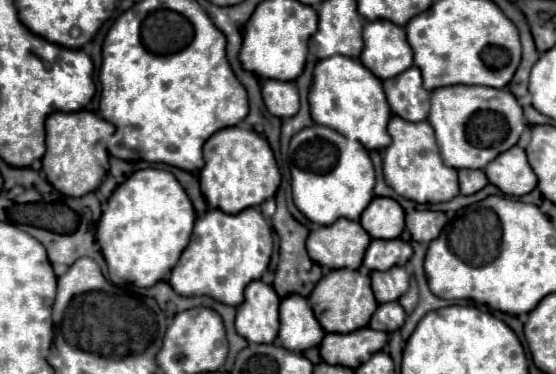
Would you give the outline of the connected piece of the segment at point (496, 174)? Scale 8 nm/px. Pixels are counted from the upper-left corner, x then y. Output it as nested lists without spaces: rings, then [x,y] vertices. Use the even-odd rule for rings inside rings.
[[[517,145],[511,147],[511,151],[499,155],[495,161],[491,161],[485,167],[485,175],[491,185],[501,189],[503,195],[513,195],[513,197],[531,193],[537,185],[535,173],[527,163],[527,155]]]

